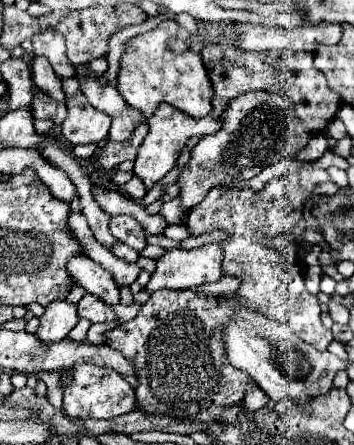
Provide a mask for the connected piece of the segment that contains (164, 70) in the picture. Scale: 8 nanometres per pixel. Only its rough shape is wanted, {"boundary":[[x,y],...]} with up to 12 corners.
{"boundary":[[168,18],[124,44],[116,88],[150,118],[212,110],[202,54],[168,46]]}

